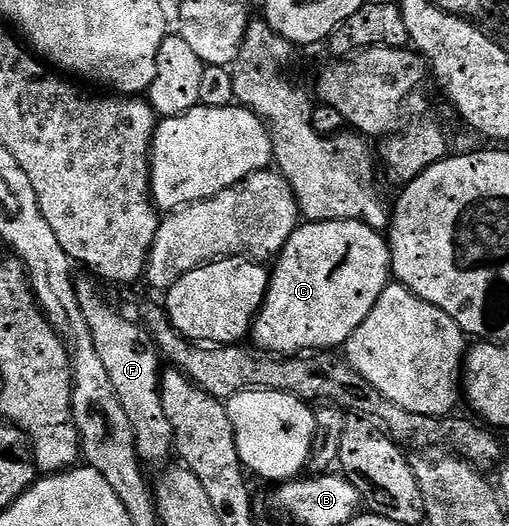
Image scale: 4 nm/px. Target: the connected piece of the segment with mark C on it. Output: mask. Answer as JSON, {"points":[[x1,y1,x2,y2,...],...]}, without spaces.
{"points":[[327,220,326,222,301,223,294,230,294,234,290,234,286,246,280,251,280,255,275,257,274,264,276,266,275,268,273,266,269,275,267,298,264,300,259,314,253,320,250,334,252,339,254,338,252,340,253,345,261,351,287,357,304,354,309,350,336,350,343,346,350,338,350,334,354,334,354,330,358,330,358,326,362,326,362,322,366,322,366,314,370,314,370,310,374,310,374,302,378,302,382,290,386,290,392,276,392,252,388,249,385,233,376,232,370,225,363,224,361,220]]}

